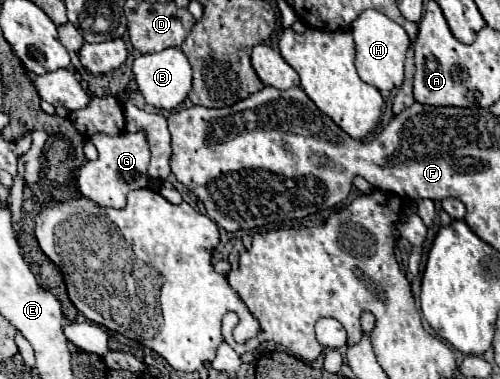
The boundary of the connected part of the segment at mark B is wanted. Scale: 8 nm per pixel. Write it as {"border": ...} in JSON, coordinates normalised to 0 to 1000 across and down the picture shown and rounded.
{"border":[[[352,124],[328,129],[320,140],[304,140],[304,145],[272,150],[264,187],[292,272],[320,293],[348,293],[352,282],[360,282],[384,235],[384,177],[372,145]]]}

